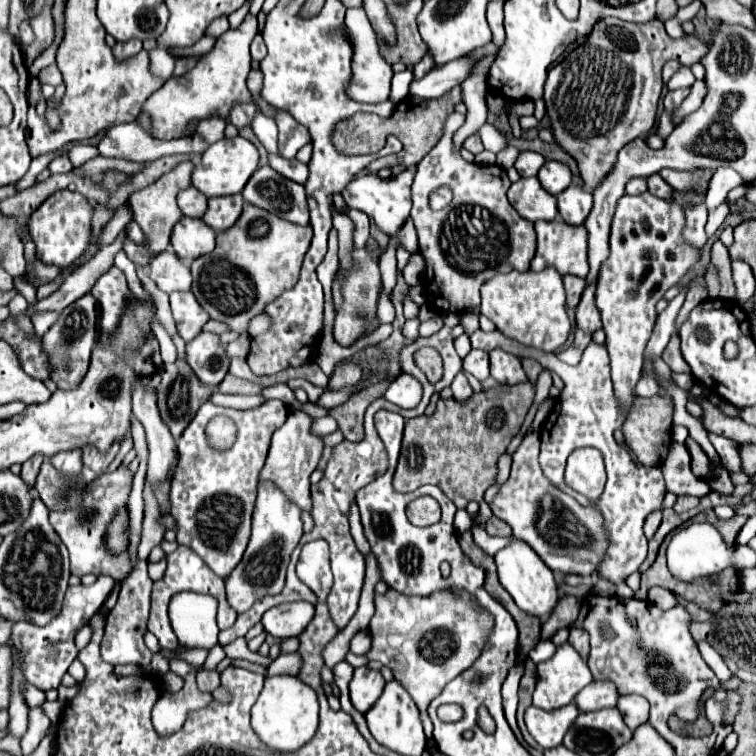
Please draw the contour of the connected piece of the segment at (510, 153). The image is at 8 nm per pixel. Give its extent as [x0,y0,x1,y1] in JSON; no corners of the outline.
[496,146,518,168]

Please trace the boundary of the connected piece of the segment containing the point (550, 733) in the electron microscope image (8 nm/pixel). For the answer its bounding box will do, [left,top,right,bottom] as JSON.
[526,704,580,748]

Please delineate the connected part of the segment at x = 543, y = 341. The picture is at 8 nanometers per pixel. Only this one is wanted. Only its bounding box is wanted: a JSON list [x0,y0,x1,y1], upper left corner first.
[480,268,572,352]

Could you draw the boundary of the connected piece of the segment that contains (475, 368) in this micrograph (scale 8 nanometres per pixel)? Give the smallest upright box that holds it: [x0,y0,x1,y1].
[464,350,490,382]

